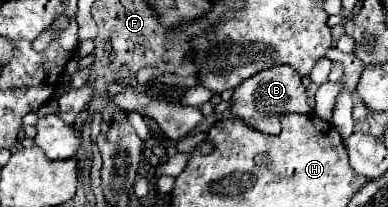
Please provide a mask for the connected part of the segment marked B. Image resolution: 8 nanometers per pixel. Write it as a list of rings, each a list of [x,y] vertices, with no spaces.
[[[273,66],[269,70],[255,74],[253,78],[235,88],[231,112],[249,124],[253,122],[251,126],[265,134],[279,134],[281,124],[265,124],[265,120],[269,116],[279,116],[283,112],[309,112],[307,90],[301,84],[301,76],[295,70],[291,70],[291,66]]]

